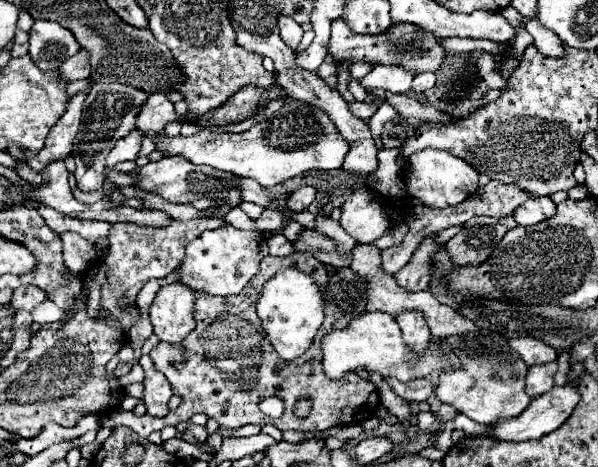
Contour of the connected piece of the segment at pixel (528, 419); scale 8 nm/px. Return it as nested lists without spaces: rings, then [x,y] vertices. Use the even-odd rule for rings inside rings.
[[[565,384],[565,386],[555,386],[551,392],[537,396],[531,400],[531,404],[517,416],[517,418],[509,418],[509,420],[497,420],[495,424],[489,426],[489,436],[497,438],[497,440],[513,440],[513,442],[521,442],[521,440],[533,440],[533,438],[541,438],[553,430],[557,430],[573,412],[573,408],[579,402],[579,392],[577,388],[573,388],[573,384]]]

